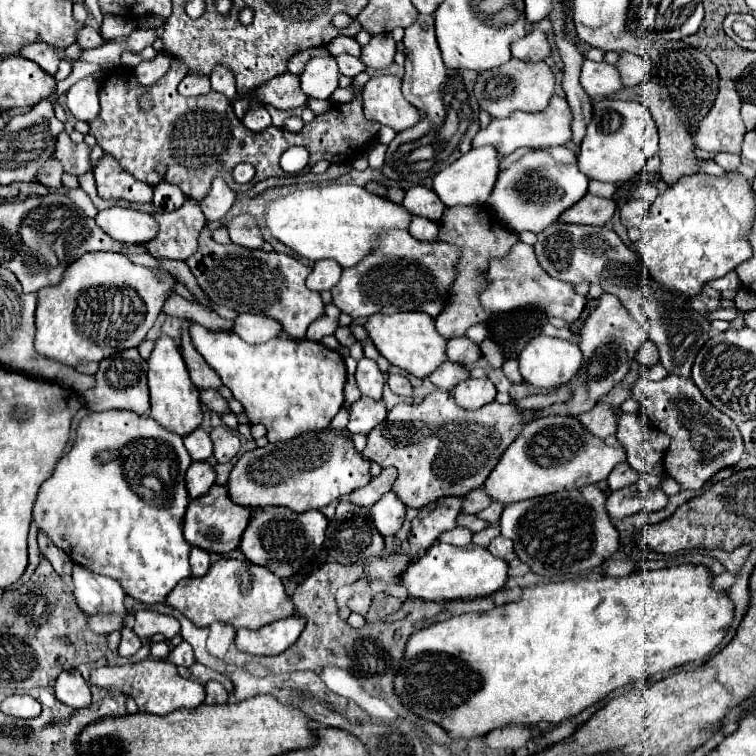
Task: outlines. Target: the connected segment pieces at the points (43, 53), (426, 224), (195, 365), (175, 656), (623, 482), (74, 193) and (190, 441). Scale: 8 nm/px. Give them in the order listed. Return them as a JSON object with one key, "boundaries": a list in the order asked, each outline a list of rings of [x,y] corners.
{"boundaries":[[[[31,42],[29,46],[23,46],[23,48],[19,50],[19,54],[21,54],[23,58],[29,58],[29,60],[37,62],[37,64],[39,64],[47,74],[51,74],[51,76],[55,76],[57,66],[59,66],[59,62],[61,62],[61,58],[57,56],[57,52],[55,52],[47,42]]],[[[413,216],[411,220],[411,228],[409,228],[409,234],[417,240],[423,240],[423,242],[433,242],[439,234],[439,226],[423,216]]],[[[183,320],[183,330],[181,330],[181,354],[183,354],[183,360],[187,364],[187,370],[191,374],[191,380],[193,384],[199,388],[199,390],[207,390],[207,388],[213,388],[213,390],[219,390],[223,384],[221,384],[221,378],[215,374],[215,370],[203,360],[203,356],[195,350],[193,342],[191,342],[191,336],[189,336],[189,326],[191,326],[191,320]]],[[[181,642],[179,646],[175,646],[171,652],[169,652],[169,662],[173,662],[175,666],[183,666],[183,668],[189,668],[193,666],[195,658],[193,658],[193,650],[187,642]]],[[[619,462],[619,466],[615,466],[615,470],[609,474],[607,482],[609,482],[611,490],[619,490],[619,488],[639,482],[639,478],[641,478],[641,474],[637,474],[637,470],[633,470],[627,462]]],[[[80,187],[69,190],[67,195],[77,207],[85,212],[85,216],[94,218],[97,215],[98,210],[90,197]]],[[[197,428],[197,430],[193,430],[189,436],[185,436],[183,442],[185,442],[185,448],[187,448],[187,452],[191,454],[191,458],[193,458],[195,462],[207,460],[207,458],[213,454],[211,438],[209,438],[209,434],[207,434],[205,430],[201,430],[201,428]]]]}

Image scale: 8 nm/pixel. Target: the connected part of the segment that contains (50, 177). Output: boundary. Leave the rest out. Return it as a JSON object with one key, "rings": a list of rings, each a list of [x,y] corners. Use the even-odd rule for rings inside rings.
{"rings":[[[51,158],[51,162],[45,162],[45,166],[41,168],[41,174],[37,174],[37,180],[47,188],[57,190],[57,188],[61,188],[61,174],[63,174],[61,162]]]}

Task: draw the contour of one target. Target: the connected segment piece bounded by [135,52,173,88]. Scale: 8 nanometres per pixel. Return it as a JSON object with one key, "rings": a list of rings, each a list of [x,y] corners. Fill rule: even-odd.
{"rings":[[[159,52],[159,54],[155,56],[155,60],[151,60],[151,62],[141,62],[141,64],[135,68],[135,76],[137,76],[139,84],[141,84],[143,88],[153,86],[153,84],[169,70],[171,60],[173,60],[173,58],[169,58],[165,52]]]}

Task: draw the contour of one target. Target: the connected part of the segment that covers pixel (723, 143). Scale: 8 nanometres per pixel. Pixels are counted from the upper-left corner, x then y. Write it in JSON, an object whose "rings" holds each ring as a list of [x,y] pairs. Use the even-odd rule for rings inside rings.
{"rings":[[[723,86],[717,94],[717,100],[713,104],[713,108],[709,110],[709,114],[697,124],[697,132],[693,134],[695,138],[695,146],[705,150],[705,152],[731,152],[731,154],[739,154],[741,152],[741,142],[745,136],[745,124],[739,116],[741,110],[741,98],[735,92],[735,88],[727,88]]]}

